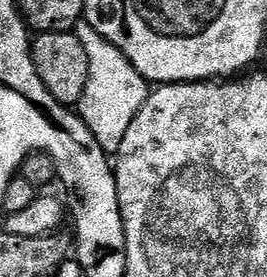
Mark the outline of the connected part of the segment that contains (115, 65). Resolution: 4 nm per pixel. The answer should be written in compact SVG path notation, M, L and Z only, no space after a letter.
M82 18L74 26L73 32L86 48L88 56L87 87L84 88L84 94L77 105L78 115L87 124L105 153L116 155L120 151L127 129L148 98L149 84L114 45L92 28L89 21Z

